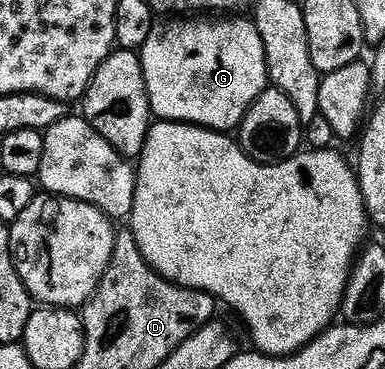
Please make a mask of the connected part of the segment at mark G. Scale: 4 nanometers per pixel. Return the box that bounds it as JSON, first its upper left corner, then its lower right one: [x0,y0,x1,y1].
[140,17,268,132]

